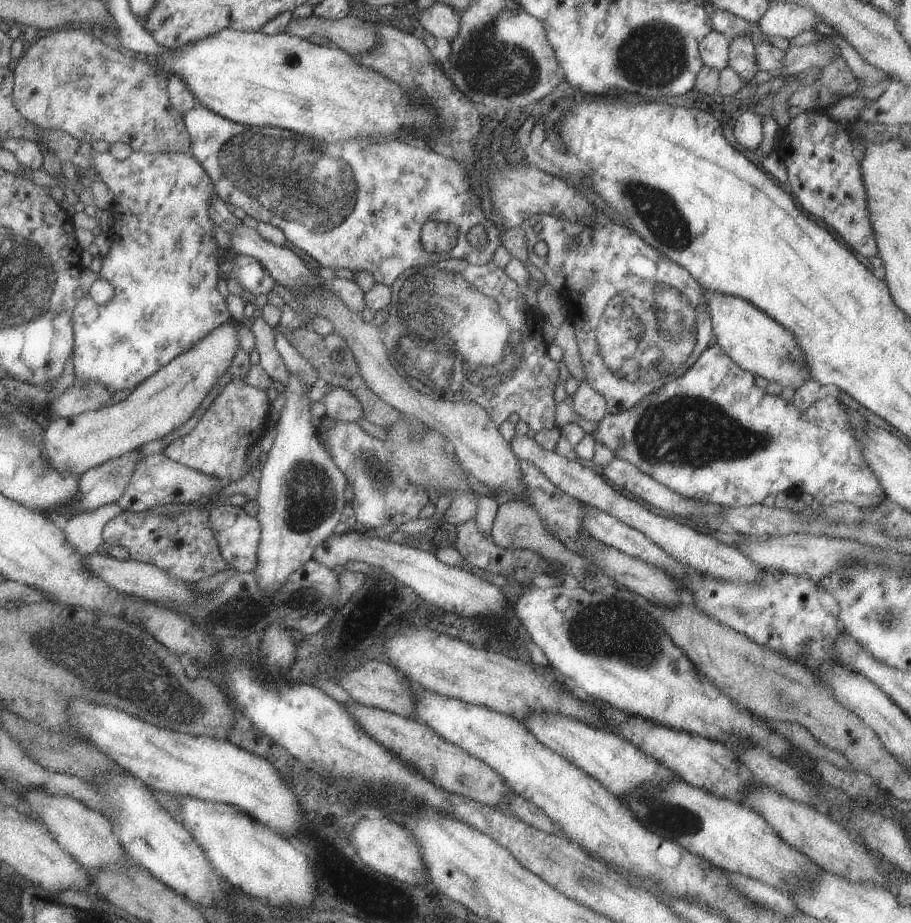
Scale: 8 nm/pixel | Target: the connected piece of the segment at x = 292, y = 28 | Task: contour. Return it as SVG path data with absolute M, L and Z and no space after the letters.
M309 16L303 20L289 20L283 34L307 40L309 36L321 36L333 42L333 46L345 50L349 56L361 56L377 44L375 24L361 22L357 18L345 16L341 20L325 20L319 16Z

